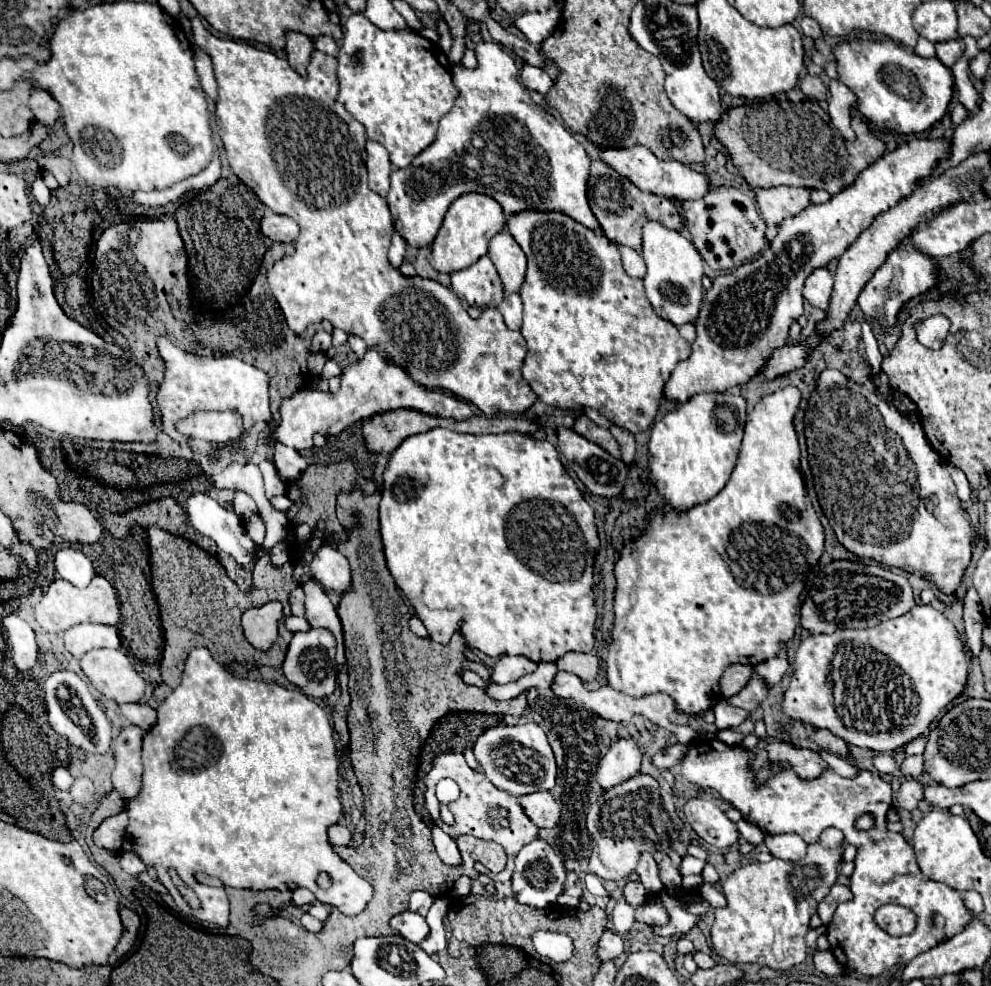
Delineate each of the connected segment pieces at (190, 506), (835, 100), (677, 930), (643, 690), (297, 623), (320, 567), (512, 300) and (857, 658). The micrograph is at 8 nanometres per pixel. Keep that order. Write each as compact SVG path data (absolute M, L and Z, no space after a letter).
M197 493L197 495L191 495L185 505L183 505L183 511L185 511L185 521L187 525L191 525L195 531L199 531L201 535L213 539L217 543L217 547L225 553L229 553L239 565L247 565L253 555L259 555L261 553L261 547L257 547L251 537L247 535L241 519L233 513L233 511L225 511L215 499L211 499L209 495L205 493Z
M837 79L829 83L829 93L831 93L829 99L831 123L841 131L845 139L855 139L855 133L851 129L851 111L853 111L853 103L857 101L857 95Z
M661 891L657 895L657 899L661 903L665 903L665 907L669 909L669 923L663 925L663 927L653 927L653 931L657 935L663 935L663 937L679 937L679 935L685 935L691 931L693 925L697 925L699 921L699 915L691 915L687 913L683 907L681 907L681 899L677 895L671 895L669 891Z
M793 385L775 391L771 395L765 395L749 413L747 425L745 425L745 437L743 447L739 451L737 465L731 473L731 479L727 485L707 503L693 507L685 513L675 513L671 507L667 511L655 511L651 517L651 525L647 531L631 543L631 547L625 547L621 557L615 563L615 577L617 577L617 593L615 593L615 623L613 623L613 643L609 645L609 655L605 659L607 663L607 685L615 691L621 691L631 697L645 697L651 693L669 693L675 695L675 703L679 709L687 715L697 715L701 711L707 711L715 707L715 703L721 699L719 693L719 677L723 675L725 667L731 663L743 663L743 665L757 665L765 659L775 657L781 651L781 645L793 639L795 627L797 627L797 613L801 609L799 595L805 587L807 573L817 565L821 553L823 553L823 525L817 517L817 513L807 505L807 489L799 471L801 461L801 449L799 449L799 437L793 425L793 417L801 403L801 391Z
M289 615L289 617L285 617L285 627L289 629L289 631L293 631L293 633L297 633L297 631L309 631L311 629L311 625L307 623L307 619L305 617L295 617L295 615Z
M321 545L311 561L311 575L323 587L333 589L337 593L345 593L351 589L351 567L349 561L331 545Z
M511 293L503 299L503 303L499 305L499 311L505 319L505 325L509 329L519 329L521 327L521 317L523 317L523 305L521 305L521 297L517 293Z
M915 605L907 615L863 631L809 635L797 649L793 669L783 695L783 711L787 717L811 727L825 727L843 737L849 745L879 753L895 751L923 735L931 721L963 693L967 683L963 639L953 623L931 605Z

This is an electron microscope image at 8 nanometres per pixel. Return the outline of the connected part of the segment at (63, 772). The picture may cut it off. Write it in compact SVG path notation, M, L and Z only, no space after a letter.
M57 767L57 769L53 771L53 785L55 785L57 789L69 791L71 785L73 785L73 781L75 781L75 777L71 775L69 767Z

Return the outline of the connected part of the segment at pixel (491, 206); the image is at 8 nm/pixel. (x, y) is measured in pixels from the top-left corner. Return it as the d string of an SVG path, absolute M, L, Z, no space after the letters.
M465 193L459 199L455 199L443 219L443 225L431 243L429 263L439 273L453 273L461 271L469 265L473 265L479 257L487 253L487 237L497 235L505 227L505 215L499 203L487 195L479 193Z

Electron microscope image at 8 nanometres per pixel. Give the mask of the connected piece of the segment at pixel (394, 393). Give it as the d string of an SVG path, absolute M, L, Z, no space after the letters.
M367 351L365 357L341 373L341 389L339 393L323 393L323 391L297 391L293 397L287 397L281 403L281 423L275 429L275 441L285 443L297 451L313 447L313 435L337 435L345 427L369 419L377 413L393 411L393 409L415 409L427 415L465 421L473 417L473 411L467 401L457 397L449 397L441 391L429 391L417 385L403 369L395 363L385 361L375 351Z

